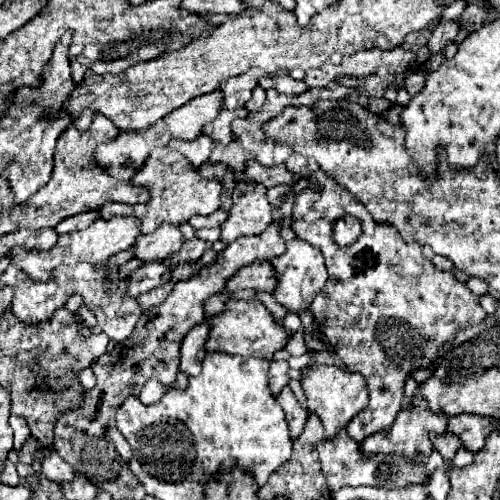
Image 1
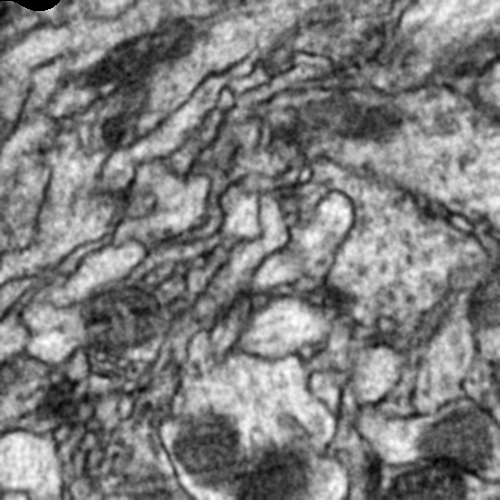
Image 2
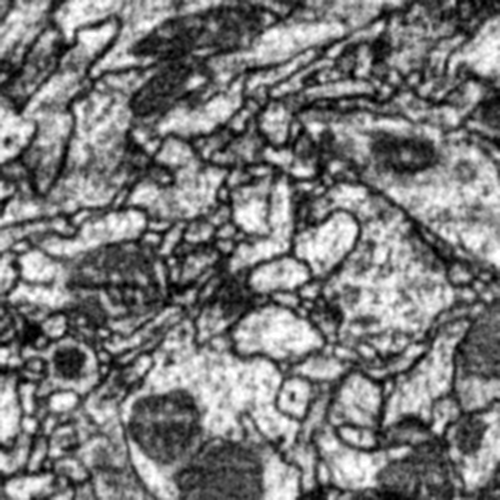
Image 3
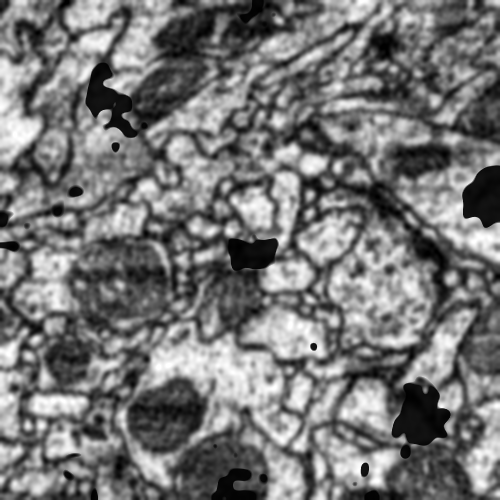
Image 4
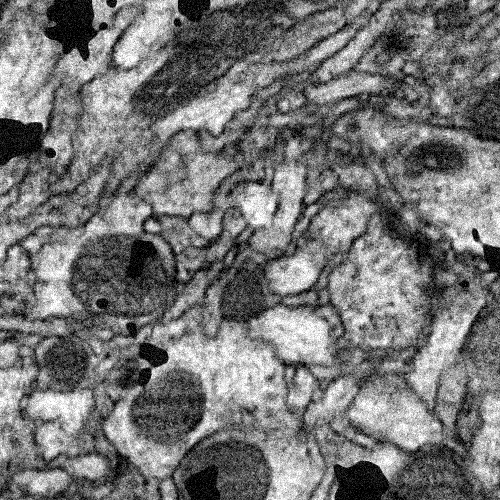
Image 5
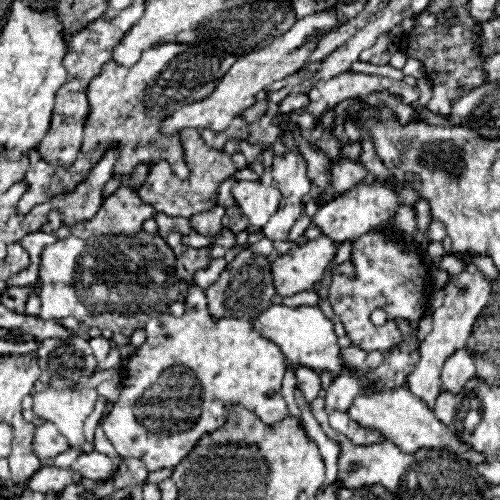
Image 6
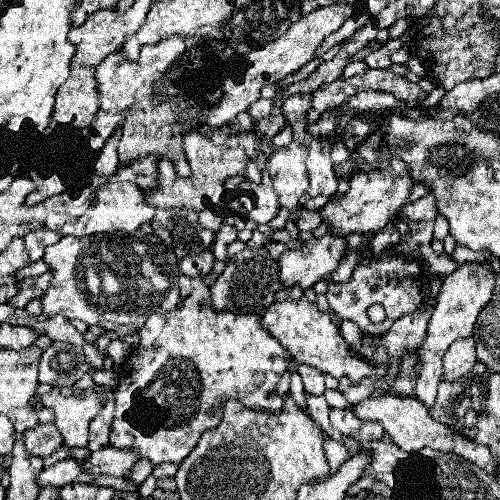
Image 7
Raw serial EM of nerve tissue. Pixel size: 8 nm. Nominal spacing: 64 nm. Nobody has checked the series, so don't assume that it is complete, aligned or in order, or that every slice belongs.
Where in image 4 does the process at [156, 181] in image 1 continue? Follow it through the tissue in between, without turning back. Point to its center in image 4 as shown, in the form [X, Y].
[199, 186]

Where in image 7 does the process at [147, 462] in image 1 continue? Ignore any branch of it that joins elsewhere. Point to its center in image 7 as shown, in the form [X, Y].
[190, 361]

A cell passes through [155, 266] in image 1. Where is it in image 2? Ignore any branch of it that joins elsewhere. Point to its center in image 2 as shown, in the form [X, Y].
[175, 285]

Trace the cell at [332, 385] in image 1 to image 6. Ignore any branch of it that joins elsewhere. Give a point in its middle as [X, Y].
[407, 421]

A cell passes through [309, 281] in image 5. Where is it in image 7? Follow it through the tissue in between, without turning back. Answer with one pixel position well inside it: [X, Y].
[304, 266]

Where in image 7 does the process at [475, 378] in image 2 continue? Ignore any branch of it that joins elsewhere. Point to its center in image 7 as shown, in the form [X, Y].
[462, 356]

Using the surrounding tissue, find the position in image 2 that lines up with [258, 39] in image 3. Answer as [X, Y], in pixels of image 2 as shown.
[211, 42]

